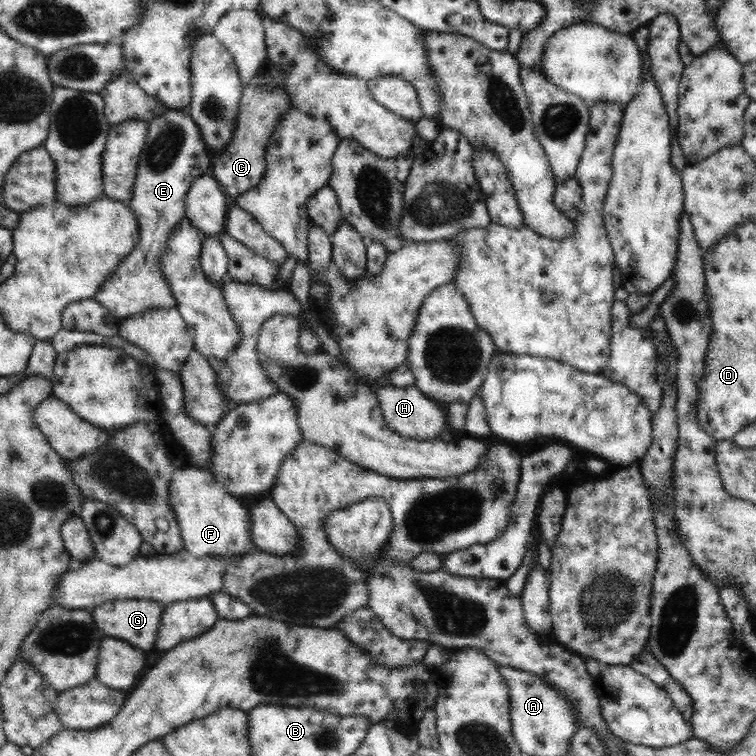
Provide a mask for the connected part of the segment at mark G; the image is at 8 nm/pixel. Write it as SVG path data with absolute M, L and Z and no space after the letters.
M124 599L119 601L104 601L94 607L90 612L95 625L106 636L122 638L136 648L152 650L156 642L158 627L161 623L162 613L166 605L148 599Z

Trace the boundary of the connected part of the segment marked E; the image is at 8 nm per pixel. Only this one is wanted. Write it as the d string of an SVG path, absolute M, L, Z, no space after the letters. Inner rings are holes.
M168 109L149 121L128 205L138 222L138 240L94 296L117 319L177 306L169 282L160 270L161 256L167 250L166 242L172 231L185 218L186 193L192 181L210 171L213 156L198 125L182 109Z

